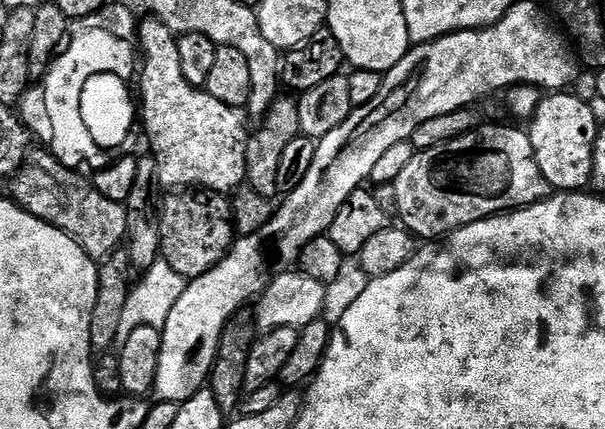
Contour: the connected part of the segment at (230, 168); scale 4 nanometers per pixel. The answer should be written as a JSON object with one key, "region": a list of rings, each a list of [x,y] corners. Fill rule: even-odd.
{"region":[[[148,16],[144,23],[139,23],[138,50],[142,55],[142,69],[138,74],[138,114],[141,119],[144,117],[144,130],[152,145],[150,154],[156,160],[159,185],[203,188],[231,195],[246,182],[249,127],[244,127],[233,107],[222,104],[222,100],[214,100],[207,89],[191,86],[186,76],[182,76],[176,40],[177,35],[155,16]]]}

